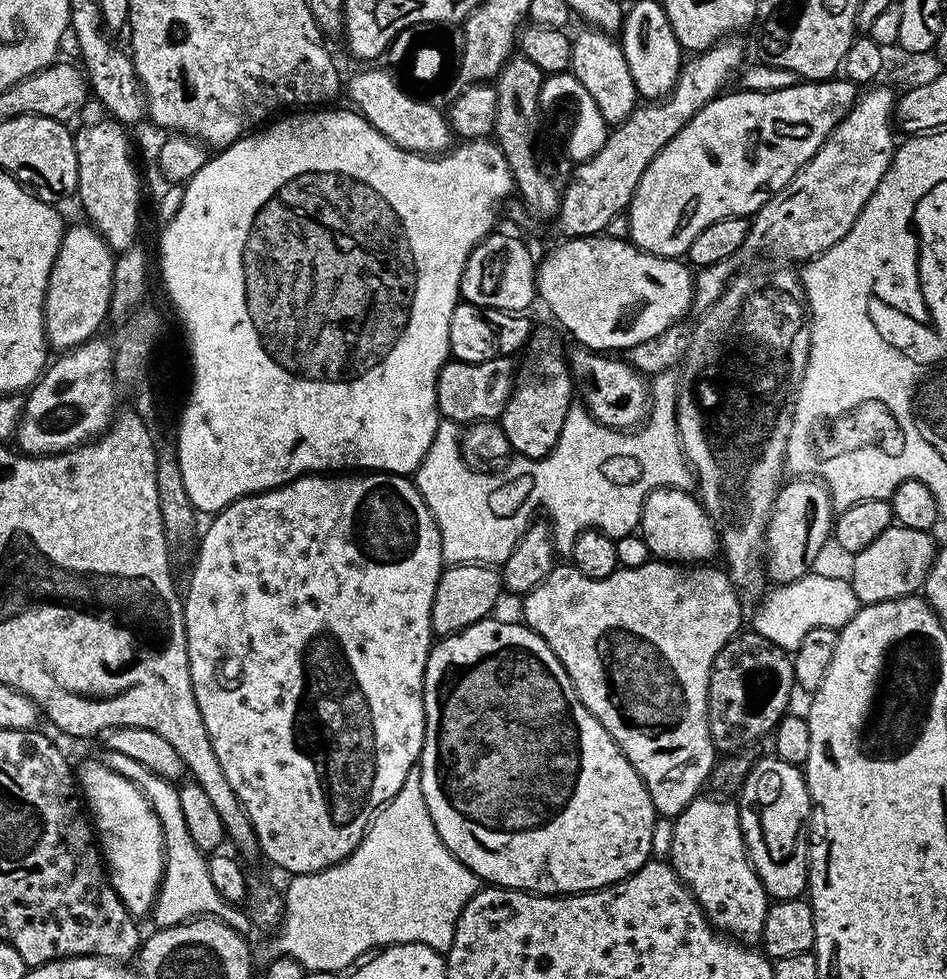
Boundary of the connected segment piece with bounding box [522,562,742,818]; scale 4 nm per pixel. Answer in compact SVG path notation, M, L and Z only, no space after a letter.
M649 562L637 568L620 568L614 574L601 580L591 580L577 568L557 566L539 586L529 590L523 597L523 623L533 632L537 632L550 646L550 650L554 650L554 654L560 659L566 674L572 680L578 698L584 703L586 710L590 710L590 714L594 714L594 718L598 718L598 722L602 722L602 726L608 731L610 738L614 738L614 742L620 747L622 754L630 762L630 766L634 766L634 770L642 778L652 799L652 804L661 817L674 818L678 814L682 814L682 810L686 810L686 806L690 806L690 802L701 795L700 787L707 782L711 772L713 775L718 764L718 759L716 760L718 748L712 742L708 725L710 670L718 650L722 650L724 643L741 631L740 601L742 600L733 588L727 571L723 567L712 567L716 566L685 566L671 562Z

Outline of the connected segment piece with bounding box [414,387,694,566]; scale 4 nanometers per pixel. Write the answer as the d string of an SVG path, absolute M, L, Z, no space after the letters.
M658 387L653 391L648 418L635 430L605 428L593 418L587 407L573 406L566 414L562 434L550 454L546 454L541 460L516 456L503 466L497 467L493 476L491 471L470 470L467 467L460 448L459 425L453 420L441 419L430 450L414 473L414 483L436 519L445 561L449 565L503 565L504 560L510 558L516 543L524 536L530 521L535 517L532 515L540 507L548 511L547 519L550 521L553 541L557 549L564 554L571 553L574 538L578 538L578 534L588 528L596 528L613 538L633 535L640 526L644 500L653 490L688 490L694 484L693 468L683 454L679 430L676 428L677 391L677 387Z

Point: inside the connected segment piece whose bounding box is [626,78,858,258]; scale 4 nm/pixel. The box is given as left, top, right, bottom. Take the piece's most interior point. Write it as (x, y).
(742, 147)

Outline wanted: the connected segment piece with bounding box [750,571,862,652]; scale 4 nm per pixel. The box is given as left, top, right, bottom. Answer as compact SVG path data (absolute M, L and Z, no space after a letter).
M814 571L792 583L779 585L775 590L776 603L764 603L755 612L750 626L754 632L787 652L796 651L812 628L843 628L862 606L850 580L820 576Z

